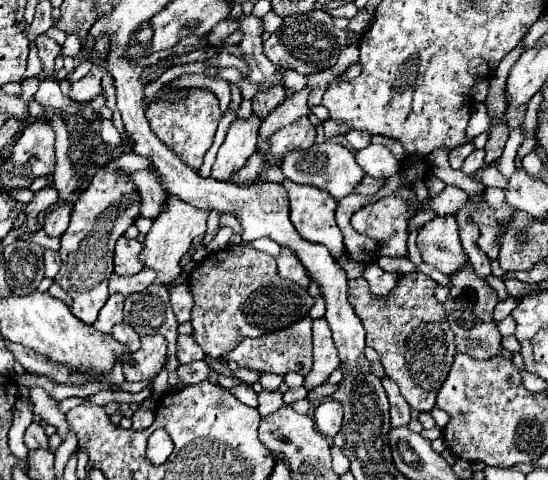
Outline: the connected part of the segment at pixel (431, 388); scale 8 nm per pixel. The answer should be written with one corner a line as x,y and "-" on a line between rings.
413,271
403,275
397,287
381,299
371,295
369,283
363,277
347,283
349,301
367,331
367,347
373,347
379,353
385,375
399,385
409,407
427,413
435,407
437,393
455,357
453,333
449,329
445,309
433,297
435,285
437,283
431,277

